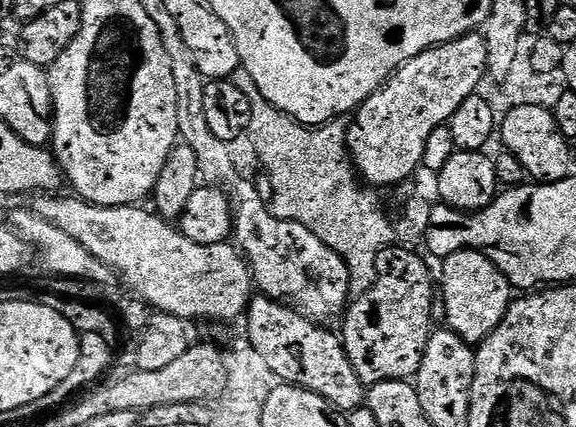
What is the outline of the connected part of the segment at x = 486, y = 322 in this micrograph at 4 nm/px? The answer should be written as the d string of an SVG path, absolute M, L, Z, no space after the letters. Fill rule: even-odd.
M457 251L445 256L440 279L440 303L446 306L449 330L455 331L465 343L477 345L487 339L512 302L510 282L496 265L480 251ZM511 294L511 295L510 295Z

